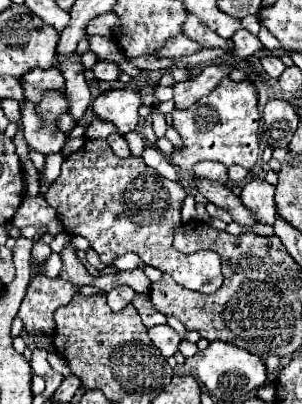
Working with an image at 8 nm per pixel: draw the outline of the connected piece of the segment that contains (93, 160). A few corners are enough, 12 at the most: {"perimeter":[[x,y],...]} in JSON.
{"perimeter":[[88,139],[44,199],[100,261],[136,253],[186,289],[218,253],[172,245],[184,187]]}

